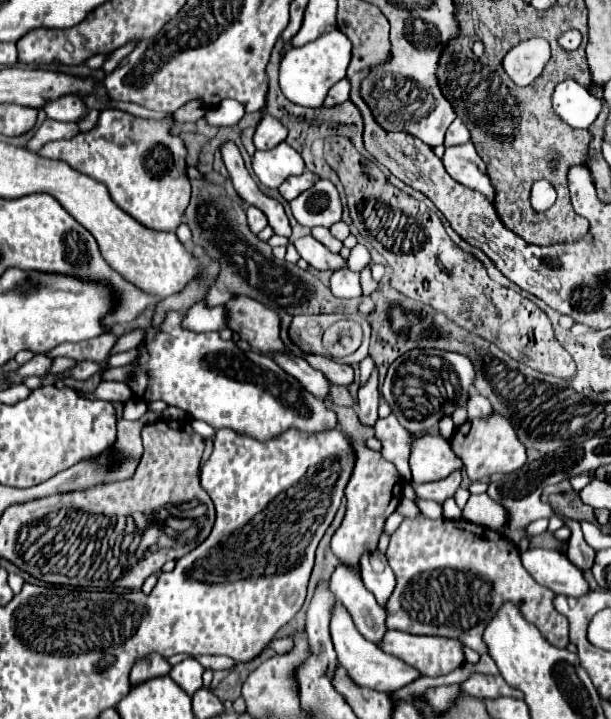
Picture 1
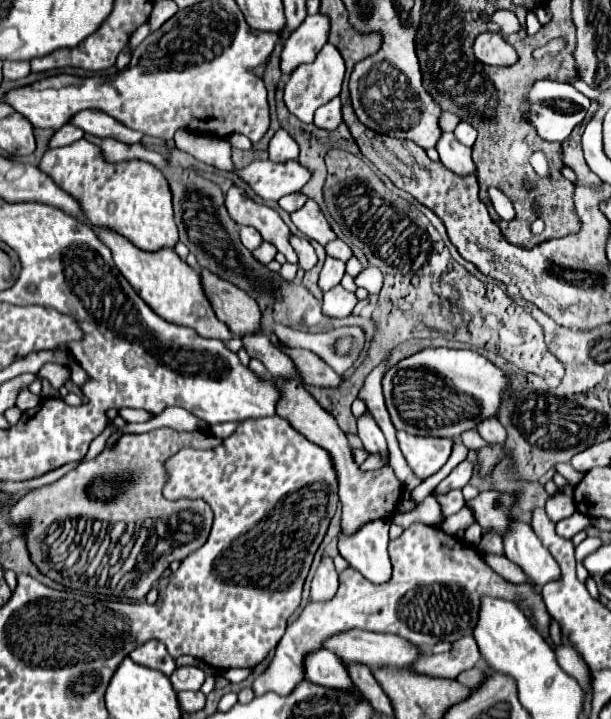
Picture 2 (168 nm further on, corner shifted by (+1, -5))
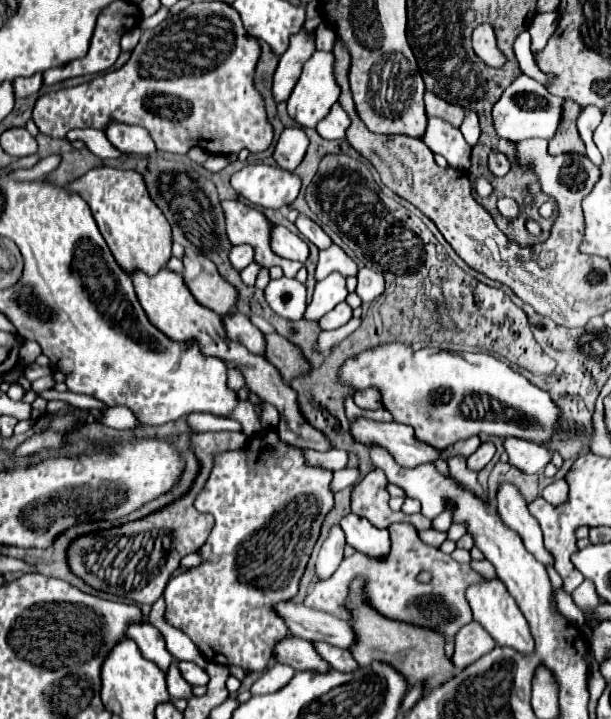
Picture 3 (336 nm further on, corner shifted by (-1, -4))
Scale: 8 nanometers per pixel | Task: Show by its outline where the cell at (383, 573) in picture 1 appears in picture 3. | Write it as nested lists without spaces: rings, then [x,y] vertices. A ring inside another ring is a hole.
[[[352,513],[340,521],[340,527],[346,535],[346,543],[356,551],[374,559],[384,559],[390,553],[388,529],[378,529],[368,519]]]

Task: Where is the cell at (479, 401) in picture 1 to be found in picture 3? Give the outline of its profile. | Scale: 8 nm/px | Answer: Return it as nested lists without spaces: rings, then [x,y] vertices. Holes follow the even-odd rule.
[[[506,437],[504,449],[510,457],[510,463],[524,473],[544,473],[546,465],[552,461],[552,453],[542,445],[518,437]]]

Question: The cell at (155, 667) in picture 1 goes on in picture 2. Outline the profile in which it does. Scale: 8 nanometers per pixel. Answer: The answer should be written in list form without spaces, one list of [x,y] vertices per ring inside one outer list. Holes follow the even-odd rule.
[[[148,640],[140,648],[134,648],[130,652],[130,658],[136,664],[142,664],[142,666],[148,666],[148,668],[154,668],[154,670],[160,670],[166,676],[170,676],[174,672],[174,668],[176,668],[174,658],[168,656],[168,650],[158,640]]]

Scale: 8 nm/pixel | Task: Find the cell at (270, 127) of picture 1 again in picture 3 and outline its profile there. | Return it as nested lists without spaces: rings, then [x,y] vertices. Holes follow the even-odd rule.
[[[284,129],[274,149],[274,161],[278,163],[278,167],[294,171],[304,159],[306,149],[308,137],[302,129]]]

